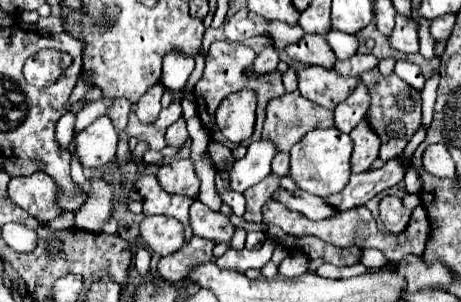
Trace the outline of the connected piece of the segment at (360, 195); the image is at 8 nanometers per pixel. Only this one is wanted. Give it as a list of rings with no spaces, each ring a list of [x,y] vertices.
[[[393,158],[377,170],[353,174],[349,184],[343,188],[343,192],[337,192],[335,196],[327,196],[323,200],[339,212],[355,206],[365,206],[373,196],[389,190],[391,186],[397,186],[403,180],[405,172],[407,166],[399,158]]]

